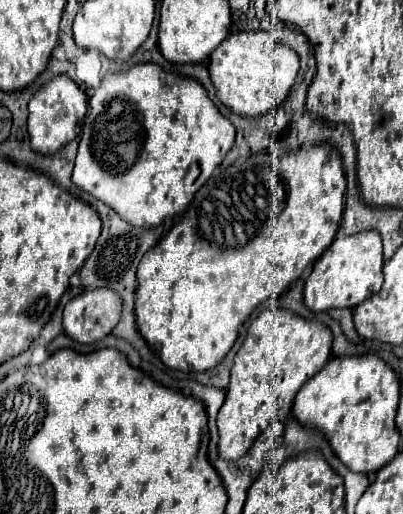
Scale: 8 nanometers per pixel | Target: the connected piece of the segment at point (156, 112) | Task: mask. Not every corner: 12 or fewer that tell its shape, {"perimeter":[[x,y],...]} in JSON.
{"perimeter":[[198,80],[92,94],[72,182],[132,226],[186,210],[234,138]]}

